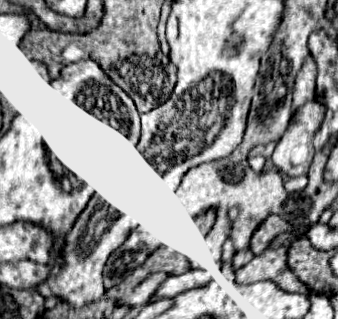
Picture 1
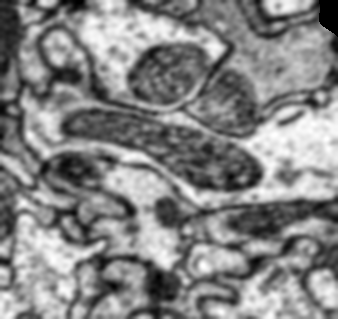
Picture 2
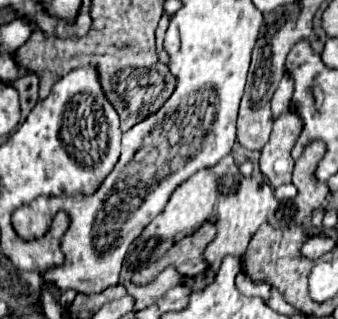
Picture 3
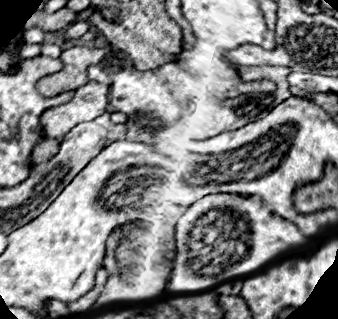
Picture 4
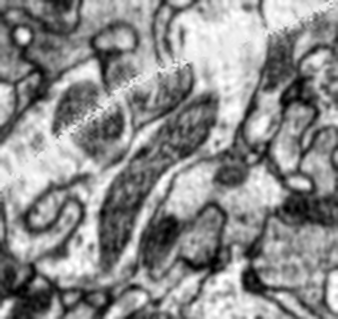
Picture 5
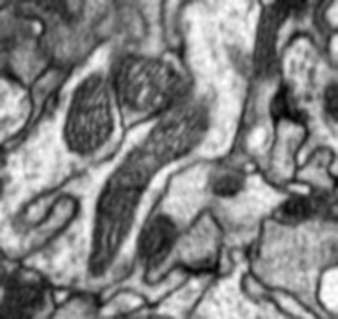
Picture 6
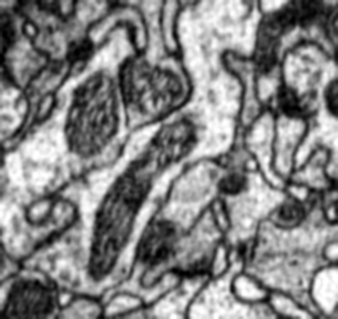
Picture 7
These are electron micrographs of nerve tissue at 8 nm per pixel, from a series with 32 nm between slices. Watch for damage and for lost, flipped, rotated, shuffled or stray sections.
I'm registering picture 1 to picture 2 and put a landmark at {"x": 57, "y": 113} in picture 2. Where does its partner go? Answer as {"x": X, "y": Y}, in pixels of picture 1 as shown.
{"x": 66, "y": 266}

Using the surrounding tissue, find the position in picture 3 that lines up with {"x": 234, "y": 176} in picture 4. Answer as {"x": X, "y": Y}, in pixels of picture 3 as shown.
{"x": 118, "y": 188}

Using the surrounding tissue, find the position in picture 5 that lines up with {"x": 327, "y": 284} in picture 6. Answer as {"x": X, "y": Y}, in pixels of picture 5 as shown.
{"x": 333, "y": 287}

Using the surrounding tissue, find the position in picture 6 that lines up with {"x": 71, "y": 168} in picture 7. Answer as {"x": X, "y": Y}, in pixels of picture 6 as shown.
{"x": 72, "y": 164}

